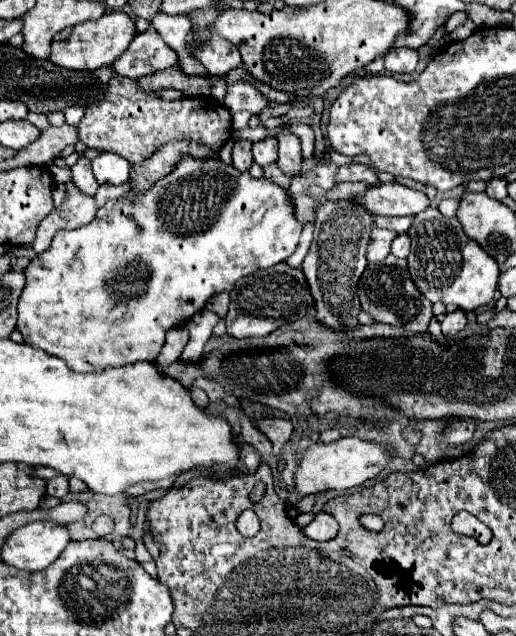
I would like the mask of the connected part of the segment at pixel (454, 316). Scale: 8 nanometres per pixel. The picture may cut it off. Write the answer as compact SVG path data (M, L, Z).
M456 310L452 314L446 314L444 320L442 320L442 334L444 338L454 338L464 326L466 326L466 312L464 310Z

